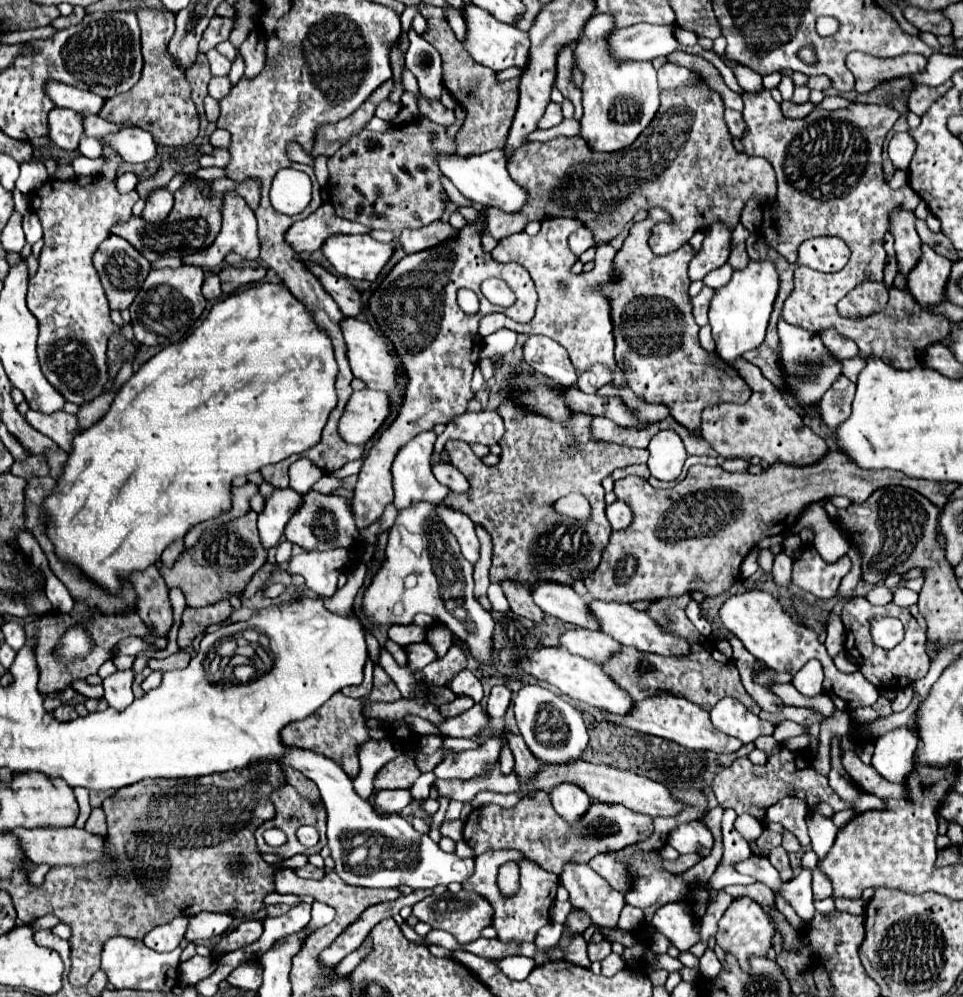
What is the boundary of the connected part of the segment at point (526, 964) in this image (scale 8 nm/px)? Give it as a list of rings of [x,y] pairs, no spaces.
[[[507,957],[507,959],[495,961],[495,963],[499,963],[499,967],[505,971],[505,975],[515,981],[523,981],[529,975],[529,971],[535,967],[535,961],[529,957]]]

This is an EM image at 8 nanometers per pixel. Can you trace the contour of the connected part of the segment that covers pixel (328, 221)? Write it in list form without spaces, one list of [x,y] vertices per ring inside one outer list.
[[[321,205],[307,219],[297,221],[291,231],[287,231],[287,243],[297,251],[317,251],[323,243],[333,235],[355,235],[355,233],[371,233],[371,227],[361,223],[339,219],[331,205]]]

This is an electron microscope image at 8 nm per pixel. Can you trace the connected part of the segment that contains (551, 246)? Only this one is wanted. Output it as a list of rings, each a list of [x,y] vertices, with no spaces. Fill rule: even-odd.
[[[553,217],[543,221],[541,231],[535,237],[529,237],[527,233],[515,233],[499,241],[499,245],[491,251],[493,261],[521,263],[529,271],[531,279],[535,281],[535,287],[539,293],[539,307],[537,307],[535,319],[531,319],[525,325],[515,323],[513,319],[507,319],[501,313],[483,317],[479,325],[481,337],[487,337],[499,329],[511,329],[511,331],[527,333],[527,335],[547,335],[567,349],[571,363],[575,365],[577,371],[585,371],[587,367],[591,367],[591,363],[615,365],[611,303],[605,297],[601,287],[621,279],[621,273],[615,269],[615,263],[613,263],[617,251],[610,243],[598,247],[594,258],[595,269],[581,275],[573,275],[571,267],[575,265],[575,255],[571,253],[567,245],[567,237],[579,227],[583,227],[583,223],[577,217]],[[559,281],[567,281],[567,291],[559,289]]]

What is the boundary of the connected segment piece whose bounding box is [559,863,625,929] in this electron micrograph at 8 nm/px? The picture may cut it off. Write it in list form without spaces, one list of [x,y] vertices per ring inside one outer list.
[[[567,863],[559,875],[559,881],[569,891],[573,907],[583,907],[595,925],[603,925],[607,929],[617,927],[625,899],[589,865]]]

